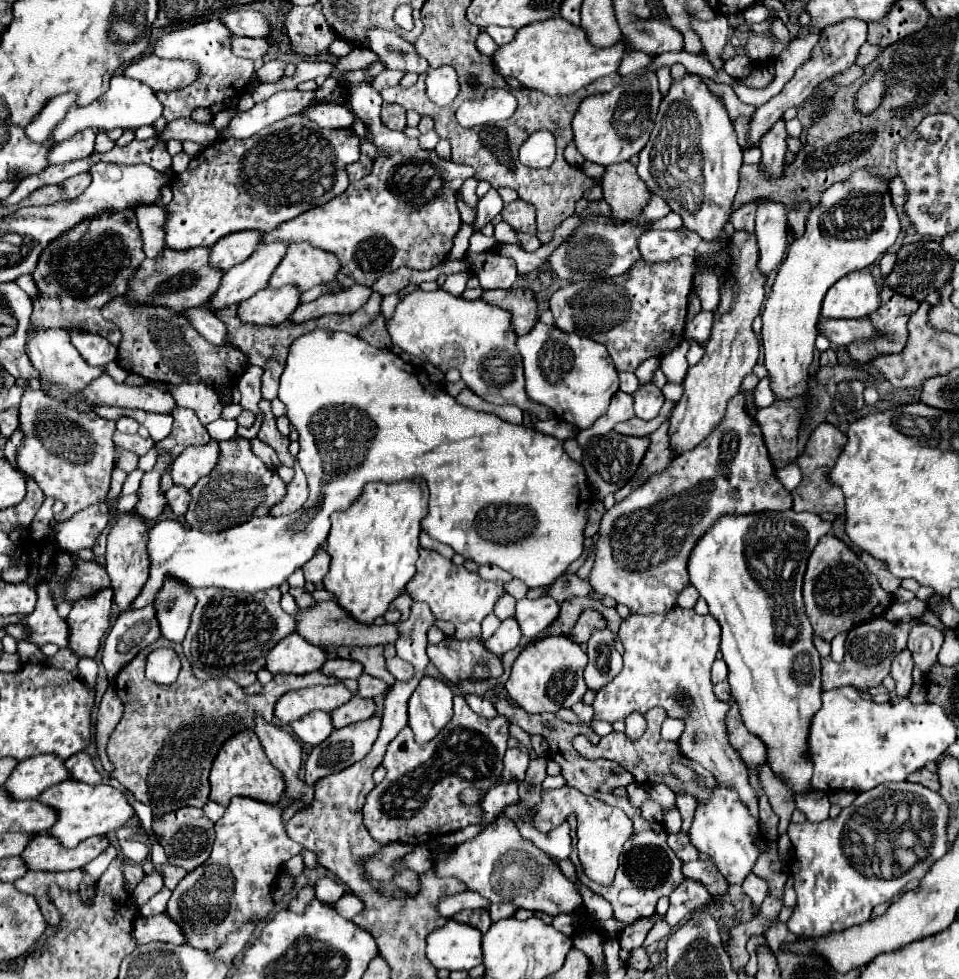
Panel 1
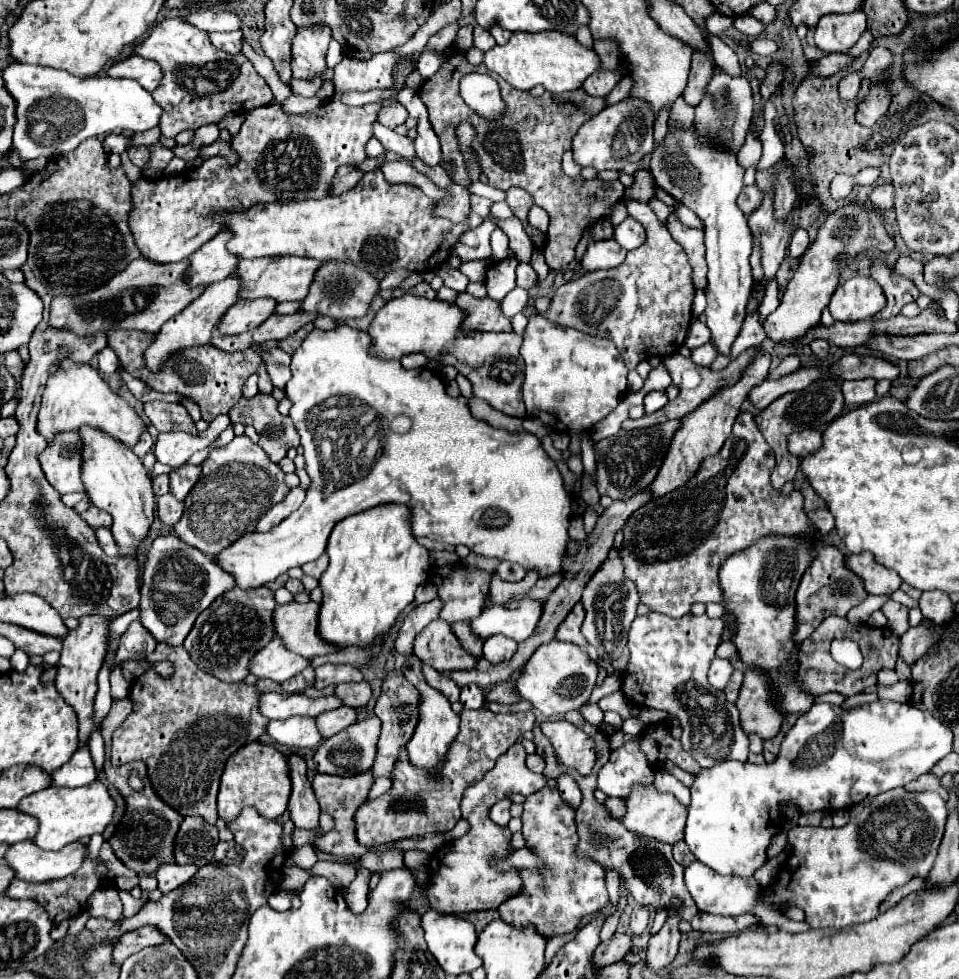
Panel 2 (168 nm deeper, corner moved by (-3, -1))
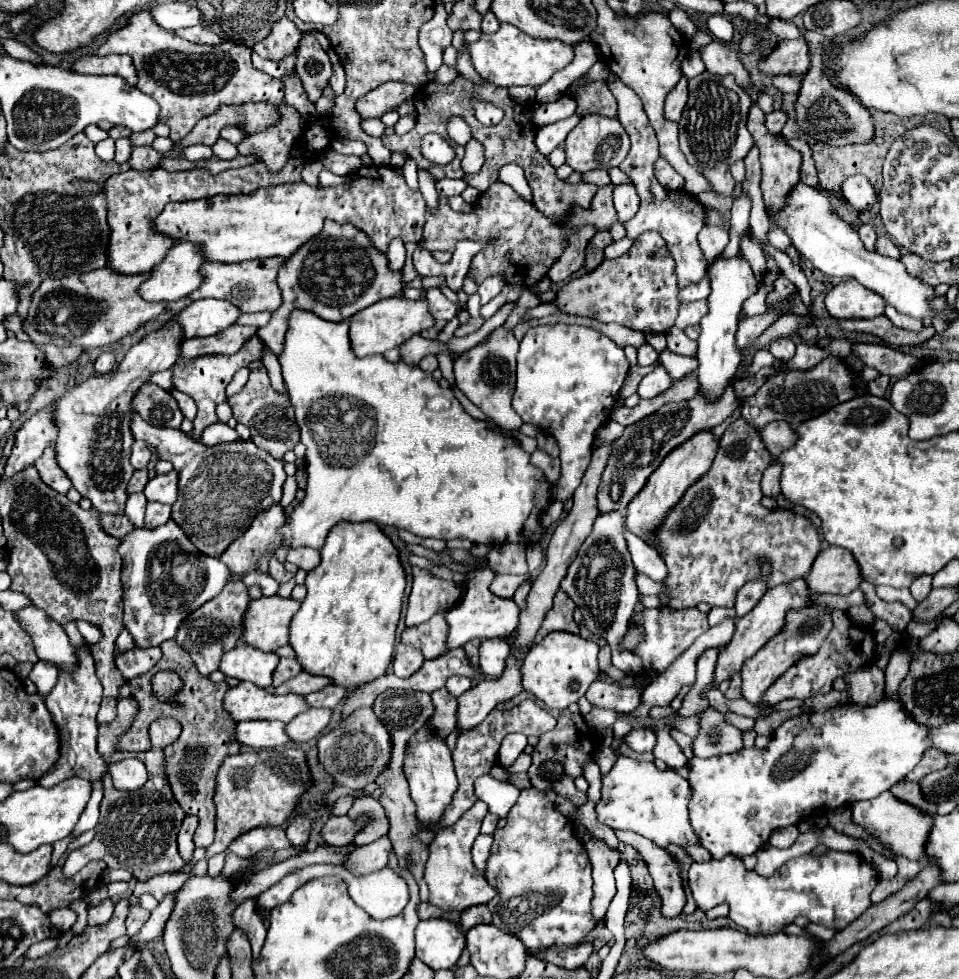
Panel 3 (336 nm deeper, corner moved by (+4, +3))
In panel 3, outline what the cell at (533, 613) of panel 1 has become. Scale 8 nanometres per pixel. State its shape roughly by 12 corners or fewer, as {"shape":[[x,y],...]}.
{"shape":[[490,570],[466,578],[446,612],[448,646],[504,638],[518,626],[512,598],[490,592]]}

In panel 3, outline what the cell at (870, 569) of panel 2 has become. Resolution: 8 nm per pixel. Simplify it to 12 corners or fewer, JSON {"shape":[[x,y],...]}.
{"shape":[[852,552],[816,556],[812,592],[850,594],[864,582]]}

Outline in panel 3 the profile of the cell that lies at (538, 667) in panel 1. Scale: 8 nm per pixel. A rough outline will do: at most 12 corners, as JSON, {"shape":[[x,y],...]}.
{"shape":[[550,632],[522,662],[522,686],[550,710],[578,702],[598,644]]}

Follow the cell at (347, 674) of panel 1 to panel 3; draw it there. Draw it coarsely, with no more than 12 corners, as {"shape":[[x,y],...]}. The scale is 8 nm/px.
{"shape":[[300,672],[274,688],[276,694],[308,696],[332,684],[326,676]]}

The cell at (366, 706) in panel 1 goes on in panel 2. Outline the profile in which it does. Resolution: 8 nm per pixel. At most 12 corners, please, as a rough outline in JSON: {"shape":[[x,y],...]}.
{"shape":[[339,706],[315,718],[321,738],[357,720],[355,708]]}

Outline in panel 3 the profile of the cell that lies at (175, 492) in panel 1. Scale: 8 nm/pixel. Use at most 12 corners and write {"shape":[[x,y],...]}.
{"shape":[[148,502],[146,528],[162,526],[170,520],[168,504]]}

